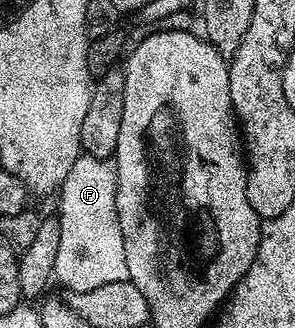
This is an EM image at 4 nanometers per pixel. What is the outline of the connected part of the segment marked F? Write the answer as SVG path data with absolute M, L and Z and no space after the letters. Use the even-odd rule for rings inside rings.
M82 153L61 183L58 198L60 236L54 275L67 280L66 289L72 292L90 292L110 282L128 280L118 216L116 165Z

